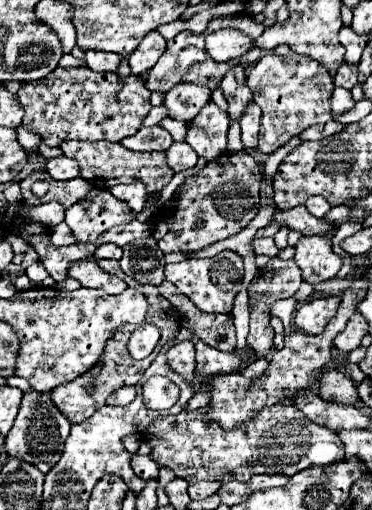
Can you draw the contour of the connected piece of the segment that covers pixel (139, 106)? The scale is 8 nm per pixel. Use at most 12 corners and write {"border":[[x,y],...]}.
{"border":[[56,68],[16,92],[48,146],[120,142],[150,112],[138,76]]}

